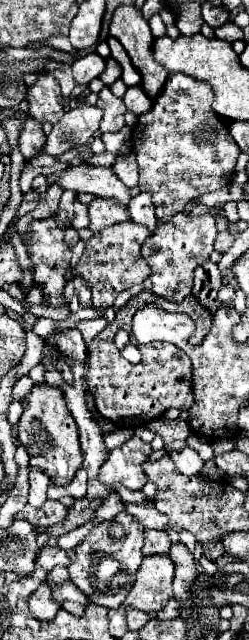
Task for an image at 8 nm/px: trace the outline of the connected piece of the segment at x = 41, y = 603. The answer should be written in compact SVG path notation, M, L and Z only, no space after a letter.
M42 584L30 598L30 612L36 620L52 620L60 608L60 604L56 604L50 596L50 588L46 584Z

